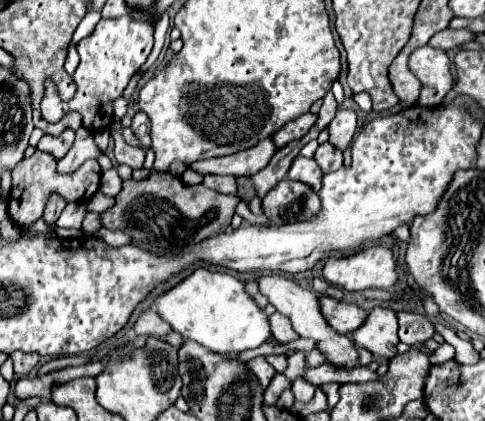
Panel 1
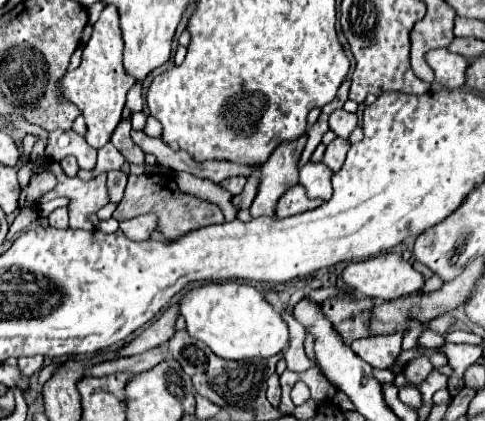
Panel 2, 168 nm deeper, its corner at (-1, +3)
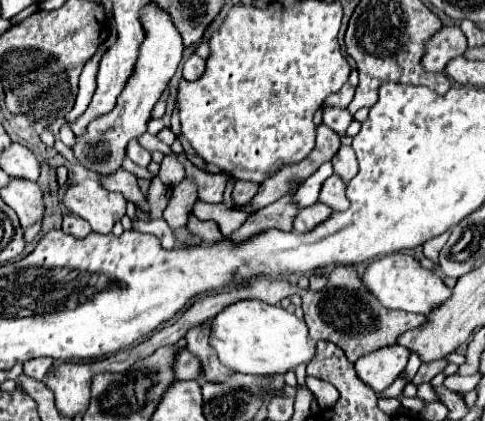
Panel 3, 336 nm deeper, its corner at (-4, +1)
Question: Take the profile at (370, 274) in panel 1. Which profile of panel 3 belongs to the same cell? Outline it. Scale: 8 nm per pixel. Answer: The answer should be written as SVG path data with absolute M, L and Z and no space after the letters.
M392 253L372 261L362 275L362 283L368 287L368 293L376 297L384 307L402 309L408 313L430 313L452 293L434 271L420 267L420 263L406 253Z

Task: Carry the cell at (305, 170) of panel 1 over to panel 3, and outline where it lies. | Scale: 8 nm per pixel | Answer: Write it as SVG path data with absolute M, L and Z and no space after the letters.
M330 175L324 183L322 183L322 189L320 189L320 195L318 195L318 201L320 203L326 203L330 209L334 211L344 211L350 203L344 195L344 181L338 177L338 175Z

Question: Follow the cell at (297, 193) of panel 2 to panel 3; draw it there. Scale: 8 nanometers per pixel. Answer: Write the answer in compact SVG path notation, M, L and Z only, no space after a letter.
M314 203L312 207L302 207L302 209L298 209L298 213L296 213L296 217L294 217L294 231L308 231L308 229L312 229L314 225L318 225L318 223L322 223L324 219L328 219L330 217L330 209L324 205L324 203Z

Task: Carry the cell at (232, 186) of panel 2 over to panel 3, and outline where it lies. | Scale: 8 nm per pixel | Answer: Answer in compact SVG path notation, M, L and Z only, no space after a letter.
M236 181L236 185L234 185L234 193L232 193L234 203L242 207L244 203L248 203L248 201L250 201L250 199L256 195L256 191L258 191L258 185L256 185L256 183Z

